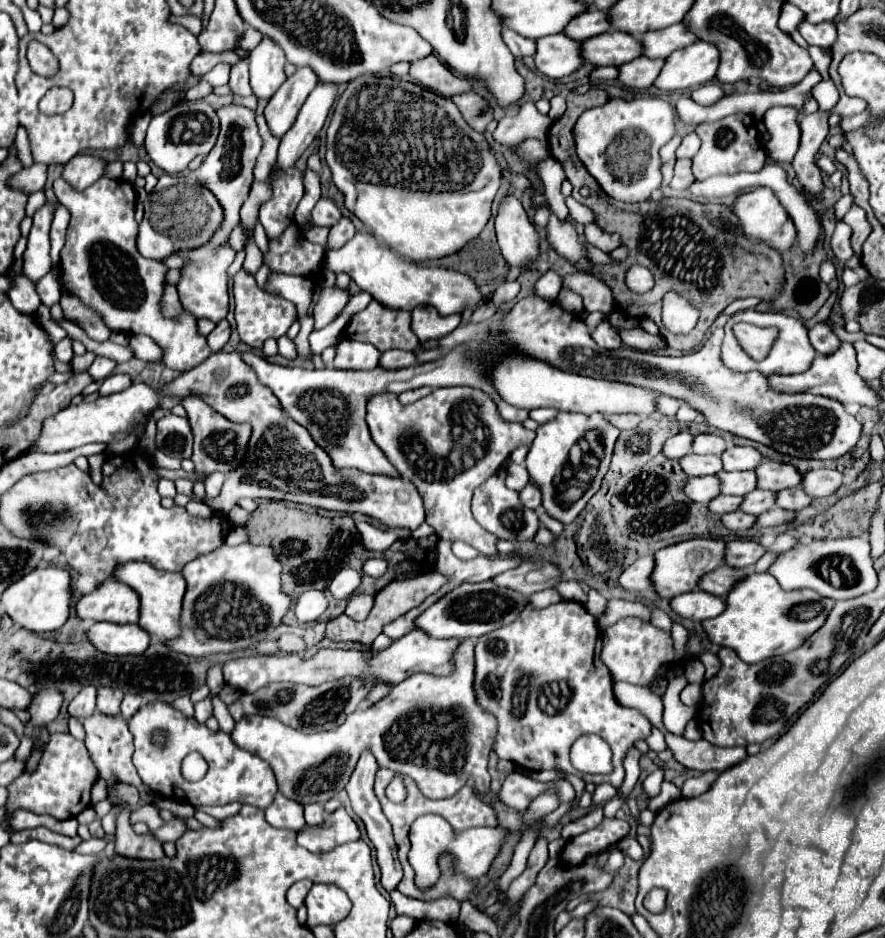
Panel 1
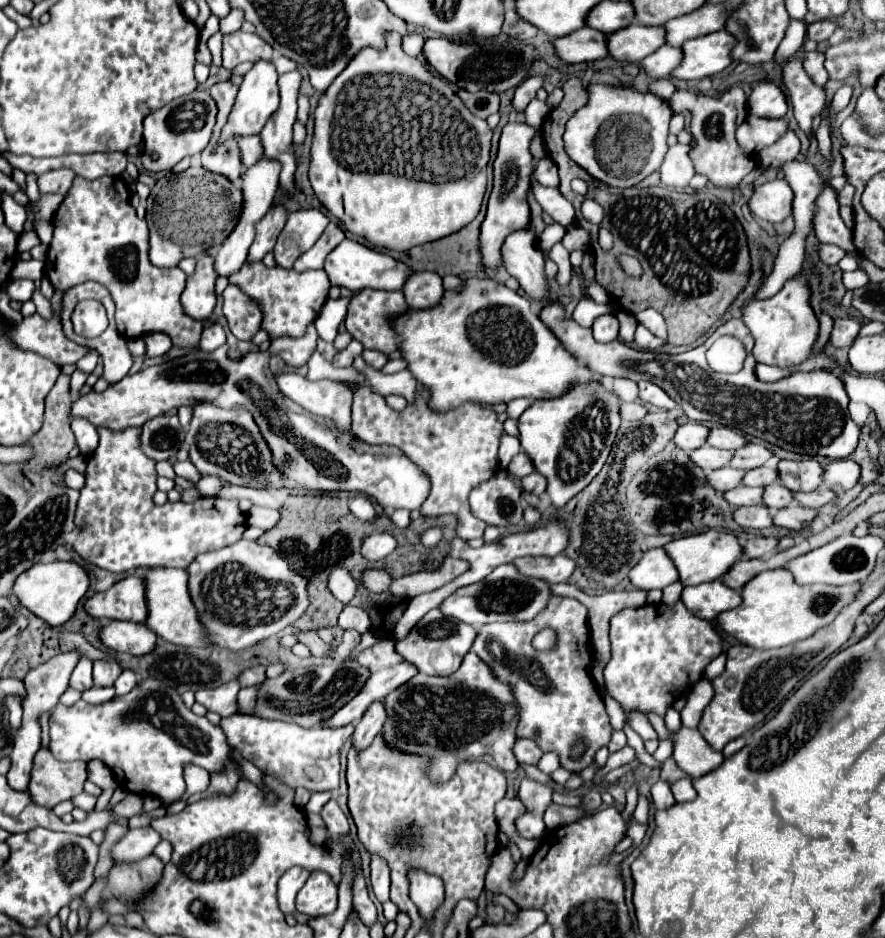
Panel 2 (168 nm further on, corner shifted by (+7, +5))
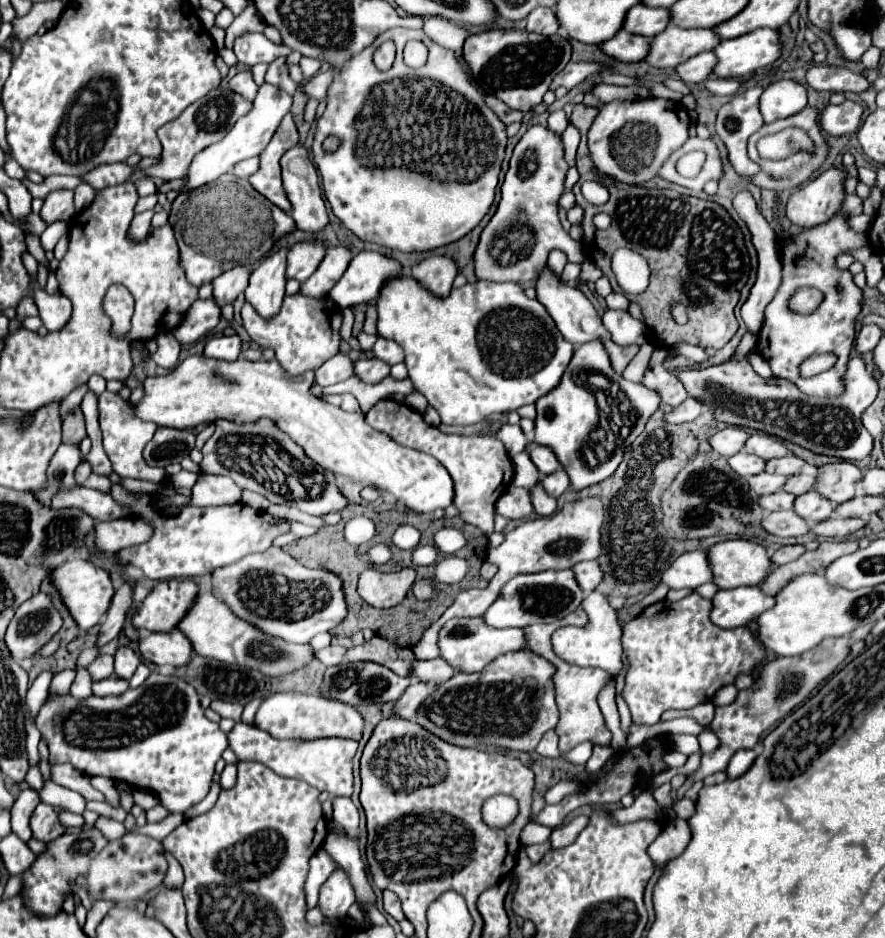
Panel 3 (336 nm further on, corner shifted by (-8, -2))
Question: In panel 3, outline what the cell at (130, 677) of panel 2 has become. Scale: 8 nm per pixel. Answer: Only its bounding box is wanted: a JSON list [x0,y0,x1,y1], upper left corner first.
[129,663,151,689]

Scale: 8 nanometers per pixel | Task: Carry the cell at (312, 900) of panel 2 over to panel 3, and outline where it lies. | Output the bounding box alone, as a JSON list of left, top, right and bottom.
[317,867,355,919]

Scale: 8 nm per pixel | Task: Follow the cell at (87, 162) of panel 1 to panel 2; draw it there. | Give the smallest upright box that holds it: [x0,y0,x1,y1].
[38,170,74,194]

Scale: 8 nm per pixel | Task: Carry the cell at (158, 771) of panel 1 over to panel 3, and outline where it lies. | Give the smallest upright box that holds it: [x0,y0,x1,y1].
[35,675,229,813]

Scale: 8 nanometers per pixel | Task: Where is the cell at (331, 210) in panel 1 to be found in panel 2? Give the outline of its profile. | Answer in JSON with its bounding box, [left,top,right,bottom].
[274,210,328,268]

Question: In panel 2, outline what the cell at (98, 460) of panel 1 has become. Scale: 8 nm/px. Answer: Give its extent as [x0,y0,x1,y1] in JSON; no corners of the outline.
[64,470,84,490]

